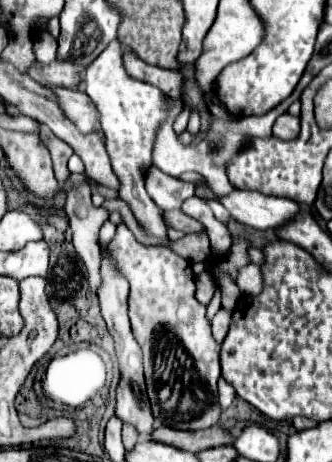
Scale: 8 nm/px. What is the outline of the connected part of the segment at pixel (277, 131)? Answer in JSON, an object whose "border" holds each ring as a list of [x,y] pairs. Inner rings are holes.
{"border":[[[281,114],[275,124],[273,124],[273,136],[281,138],[281,140],[291,140],[299,134],[299,118],[291,116],[291,114]]]}

